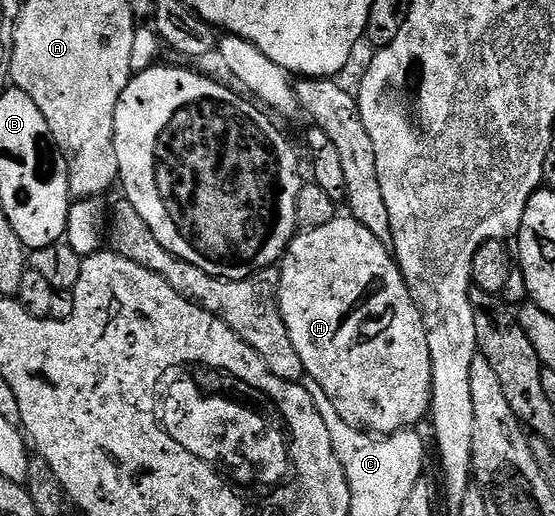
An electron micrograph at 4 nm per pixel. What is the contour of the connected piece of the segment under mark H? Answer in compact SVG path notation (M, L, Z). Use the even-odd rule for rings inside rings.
M338 214L334 220L327 222L327 226L298 231L290 240L284 256L281 257L279 267L281 277L277 287L277 301L283 314L283 322L291 334L291 342L295 345L295 354L299 354L299 362L303 362L306 377L319 382L323 394L327 394L331 406L335 406L339 418L347 422L347 426L370 434L388 434L416 429L418 427L416 424L428 417L429 403L433 397L431 346L427 346L427 330L423 326L421 311L417 309L417 303L413 300L413 295L409 293L401 267L397 265L391 249L383 246L383 242L379 242L379 238L375 238L375 234L367 230L367 226L363 226L352 216Z

